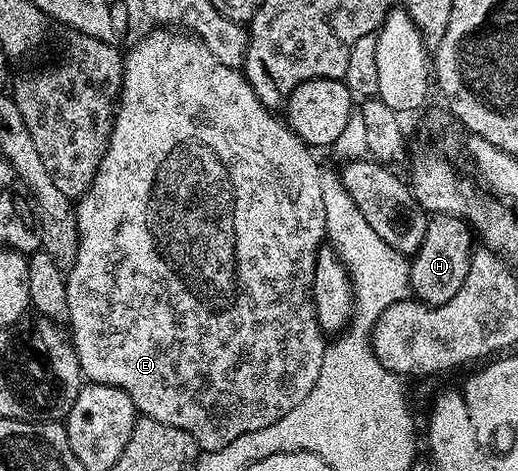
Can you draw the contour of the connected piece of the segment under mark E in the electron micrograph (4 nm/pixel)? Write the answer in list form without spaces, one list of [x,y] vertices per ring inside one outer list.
[[[158,29],[149,32],[148,35],[138,38],[137,44],[125,55],[125,68],[123,69],[123,85],[121,86],[121,97],[117,101],[117,109],[113,117],[113,131],[109,134],[109,144],[101,158],[99,169],[93,178],[91,189],[76,204],[77,209],[77,256],[73,266],[68,268],[65,276],[67,285],[67,309],[69,310],[68,326],[73,327],[71,338],[73,348],[79,357],[82,376],[90,383],[102,383],[123,389],[127,397],[135,405],[135,409],[144,418],[163,421],[163,425],[175,425],[175,429],[183,429],[195,437],[198,448],[201,451],[214,451],[223,449],[223,445],[231,445],[235,437],[243,437],[243,433],[255,433],[255,429],[263,429],[283,413],[291,413],[307,393],[315,386],[315,381],[319,381],[319,369],[323,365],[323,353],[327,346],[326,332],[321,330],[317,320],[317,310],[313,304],[313,282],[315,281],[315,267],[317,265],[317,252],[321,250],[326,242],[325,218],[323,217],[323,185],[321,177],[323,167],[317,164],[317,159],[309,144],[302,141],[299,136],[289,129],[289,124],[284,118],[278,117],[269,108],[255,97],[255,89],[245,79],[244,74],[236,67],[223,65],[207,45],[203,45],[188,33],[178,33],[173,29]]]

